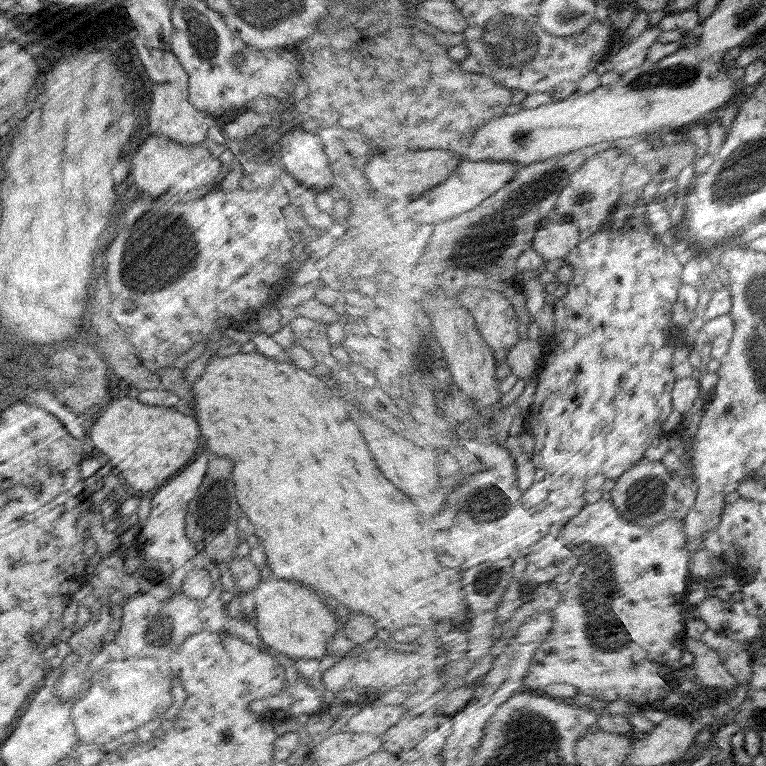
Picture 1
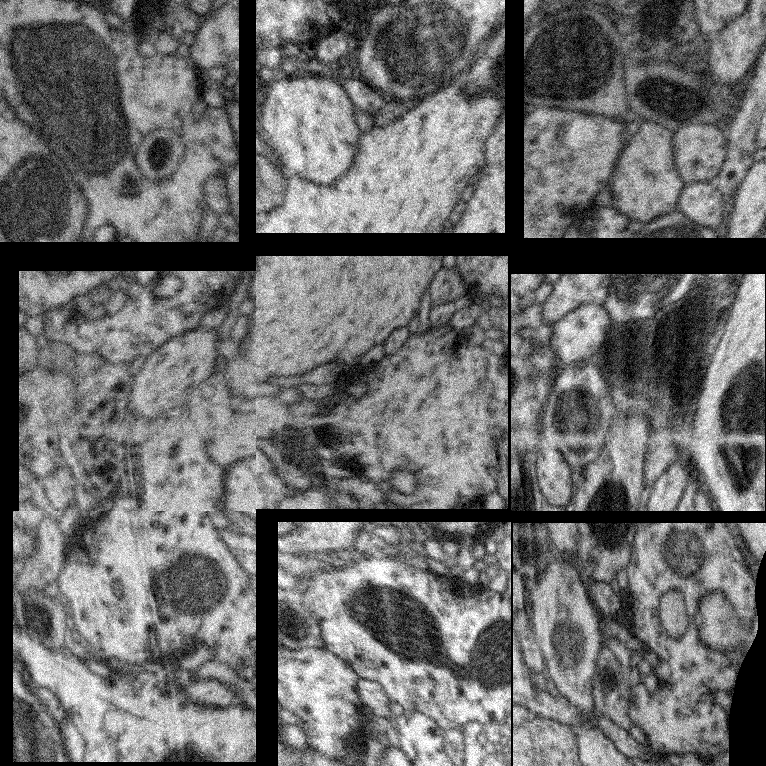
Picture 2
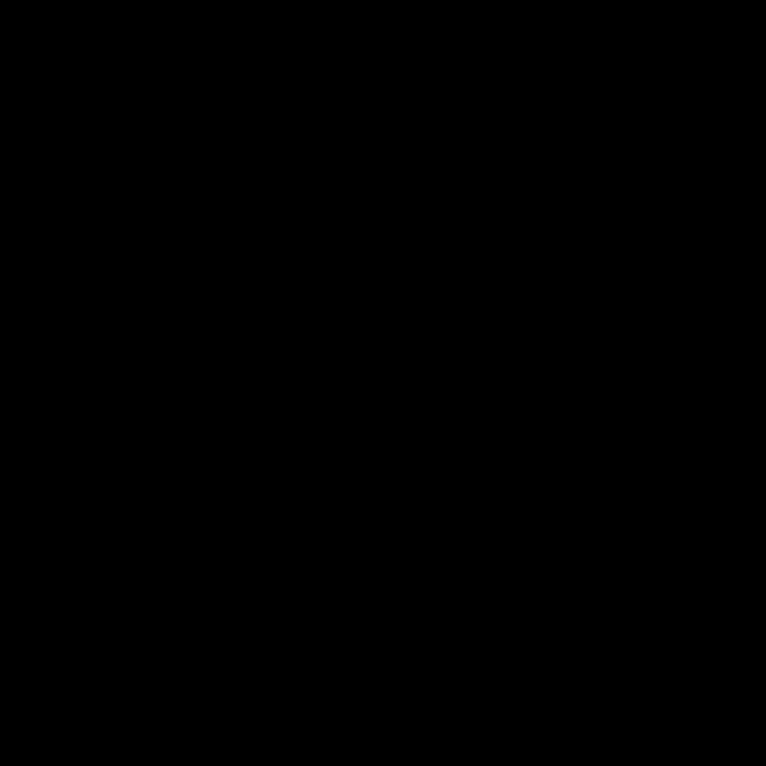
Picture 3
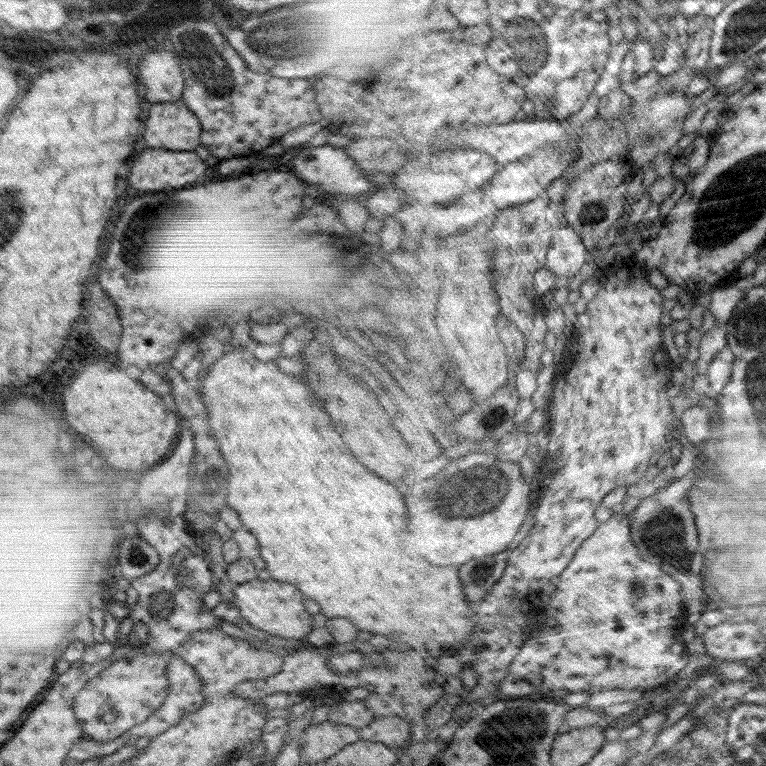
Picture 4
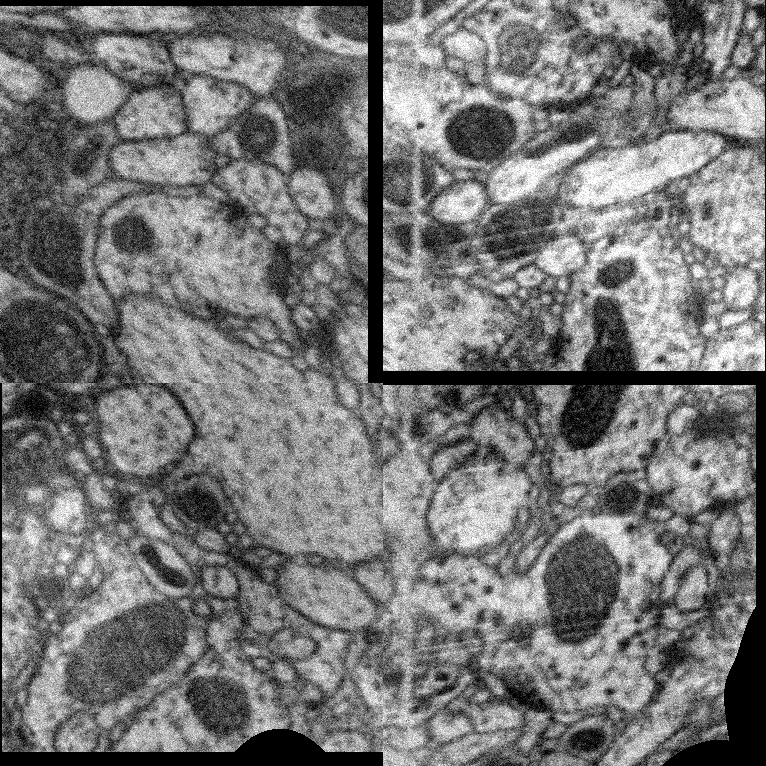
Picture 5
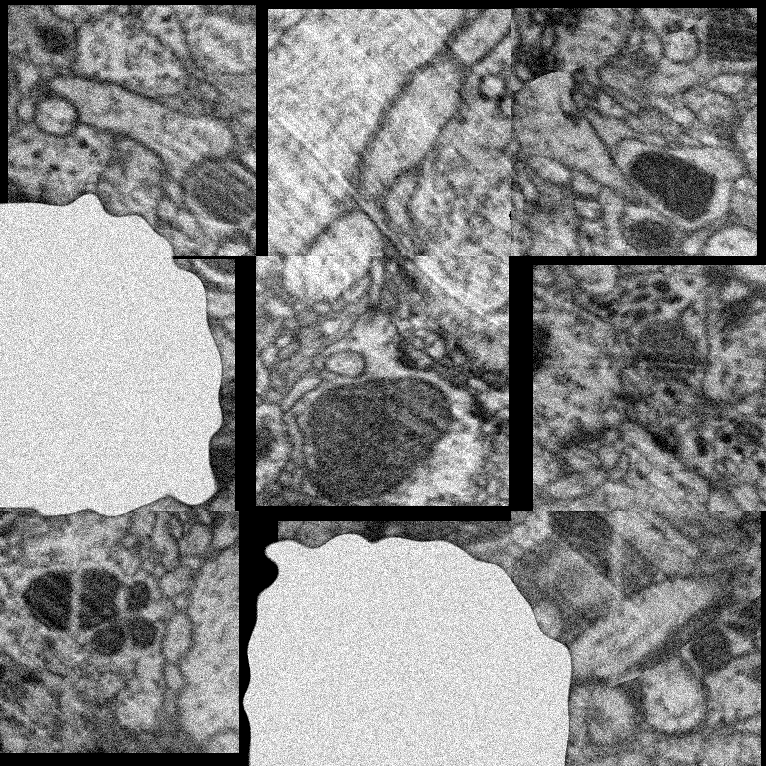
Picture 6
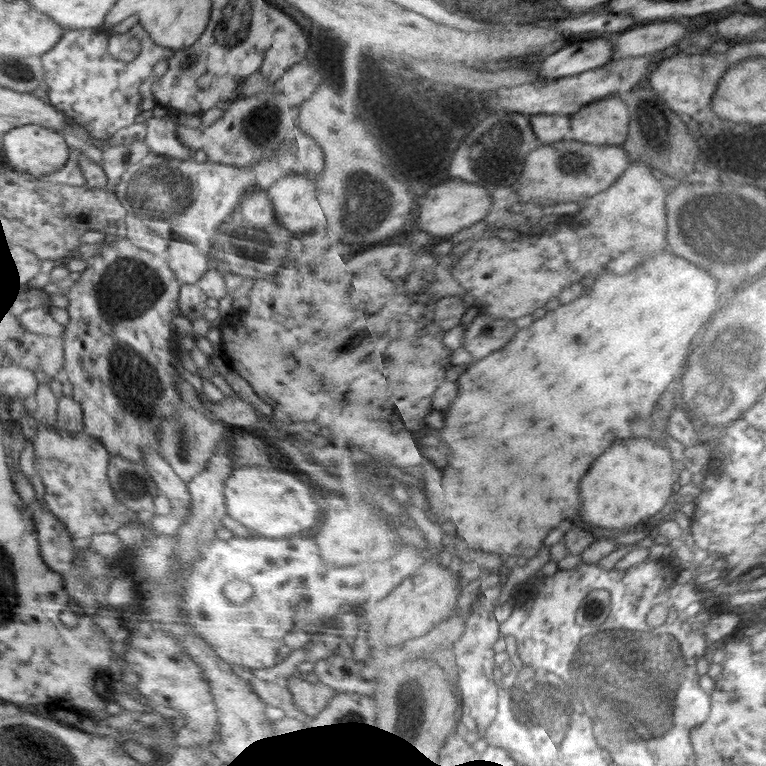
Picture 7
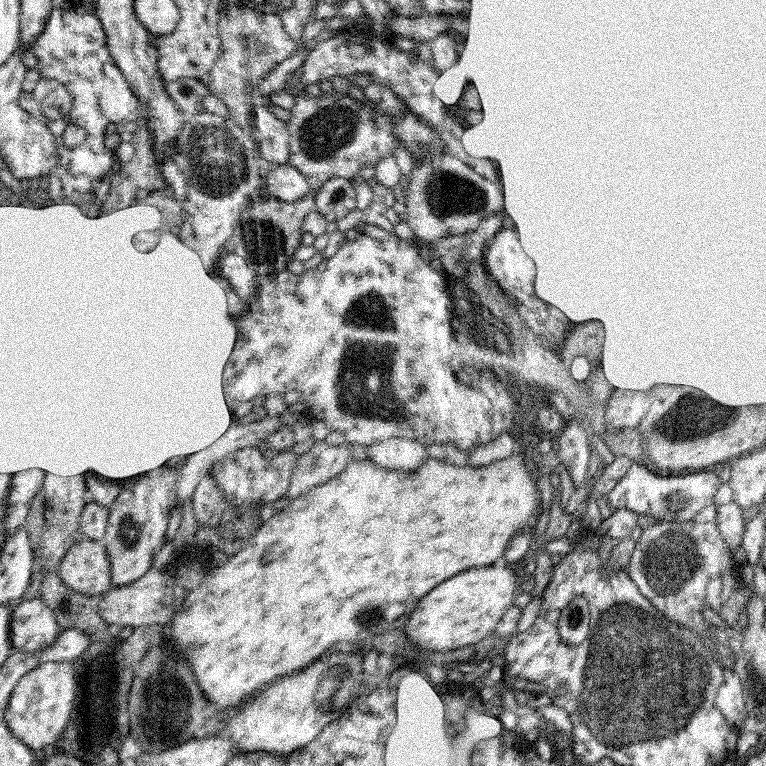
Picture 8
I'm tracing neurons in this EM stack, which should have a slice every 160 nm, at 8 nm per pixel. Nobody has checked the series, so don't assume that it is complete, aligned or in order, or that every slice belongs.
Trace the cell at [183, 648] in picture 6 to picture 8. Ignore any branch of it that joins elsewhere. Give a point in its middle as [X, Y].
[402, 453]

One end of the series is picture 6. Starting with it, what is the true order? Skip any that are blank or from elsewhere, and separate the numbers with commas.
6, 8, 7, 2, 5, 1, 4

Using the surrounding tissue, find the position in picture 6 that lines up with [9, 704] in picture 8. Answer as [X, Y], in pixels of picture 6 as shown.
[219, 330]

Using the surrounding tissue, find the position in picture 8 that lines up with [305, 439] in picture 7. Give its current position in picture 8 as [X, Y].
[455, 316]

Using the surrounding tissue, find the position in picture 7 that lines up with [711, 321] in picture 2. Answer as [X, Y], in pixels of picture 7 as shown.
[462, 85]

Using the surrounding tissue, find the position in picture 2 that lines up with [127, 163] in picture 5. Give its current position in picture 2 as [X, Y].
[648, 131]

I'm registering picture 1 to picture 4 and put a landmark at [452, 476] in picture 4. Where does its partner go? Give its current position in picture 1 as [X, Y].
[461, 484]

